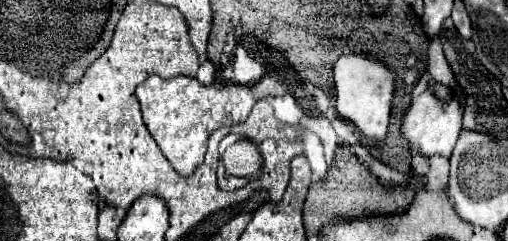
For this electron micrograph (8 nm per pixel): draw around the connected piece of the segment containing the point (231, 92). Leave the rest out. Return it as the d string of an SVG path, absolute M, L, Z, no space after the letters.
M150 76L136 88L136 96L142 106L148 130L164 156L170 160L180 176L190 176L204 160L208 138L220 126L234 126L248 118L254 102L260 96L277 95L277 92L258 92L254 86L226 84L226 86L202 86L196 78L176 76L164 80Z

